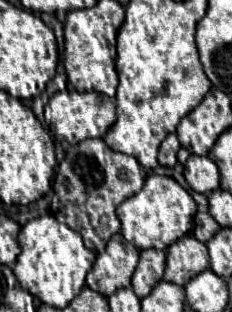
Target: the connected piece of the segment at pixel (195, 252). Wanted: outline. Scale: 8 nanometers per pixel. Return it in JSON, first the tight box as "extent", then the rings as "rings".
{"extent":[164,235,208,285],"rings":[[[184,235],[168,247],[164,279],[176,285],[186,285],[192,277],[208,267],[208,247],[196,237]]]}

